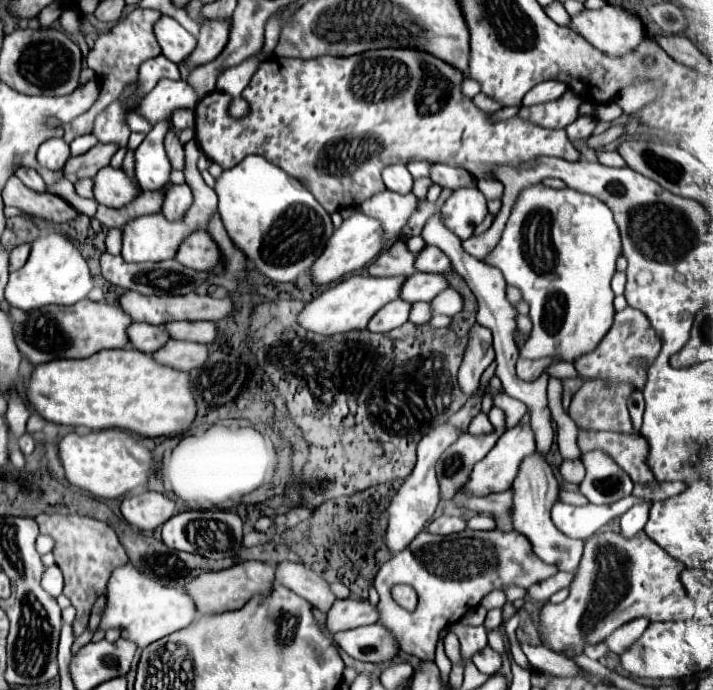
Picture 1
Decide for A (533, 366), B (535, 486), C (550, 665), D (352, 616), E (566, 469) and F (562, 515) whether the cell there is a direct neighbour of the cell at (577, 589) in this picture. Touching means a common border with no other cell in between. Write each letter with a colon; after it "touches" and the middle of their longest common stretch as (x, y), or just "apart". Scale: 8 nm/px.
A: apart
B: touches (581, 555)
C: touches (558, 652)
D: apart
E: apart
F: touches (594, 534)

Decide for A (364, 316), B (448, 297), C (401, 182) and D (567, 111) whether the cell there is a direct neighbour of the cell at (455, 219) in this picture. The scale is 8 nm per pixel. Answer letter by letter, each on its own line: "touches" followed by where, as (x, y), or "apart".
A: apart
B: apart
C: apart
D: apart

